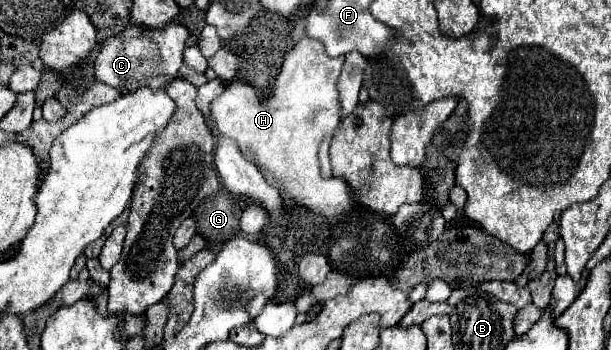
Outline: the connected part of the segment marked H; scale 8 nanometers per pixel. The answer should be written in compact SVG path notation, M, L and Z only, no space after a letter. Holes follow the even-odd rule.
M303 36L295 48L285 54L267 100L261 100L253 86L231 82L211 104L213 134L233 138L241 152L247 150L251 158L279 182L283 194L325 218L337 218L357 206L351 196L351 186L343 178L321 176L317 158L321 142L331 138L341 122L341 102L335 88L335 78L339 78L341 66L341 56L327 56L320 41ZM303 116L311 116L311 122L317 122L317 132L311 132L307 124L297 122Z

